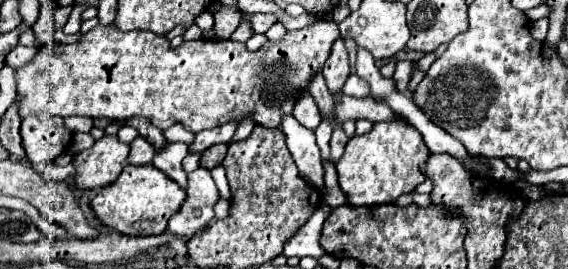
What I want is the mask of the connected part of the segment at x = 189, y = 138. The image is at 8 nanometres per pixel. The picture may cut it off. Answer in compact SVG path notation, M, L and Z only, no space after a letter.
M175 124L163 131L168 142L184 142L190 145L195 138L195 134L187 131L182 125Z

